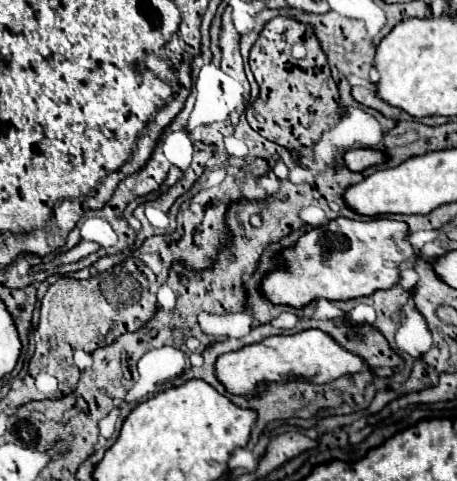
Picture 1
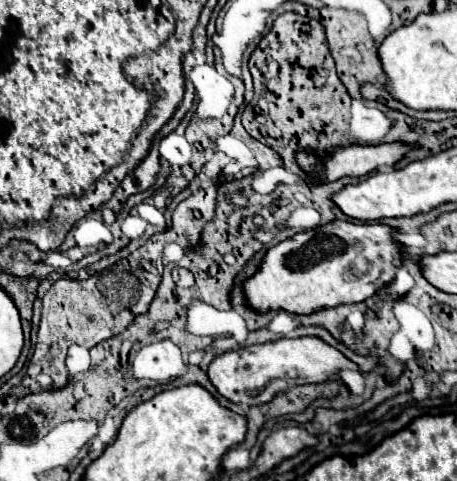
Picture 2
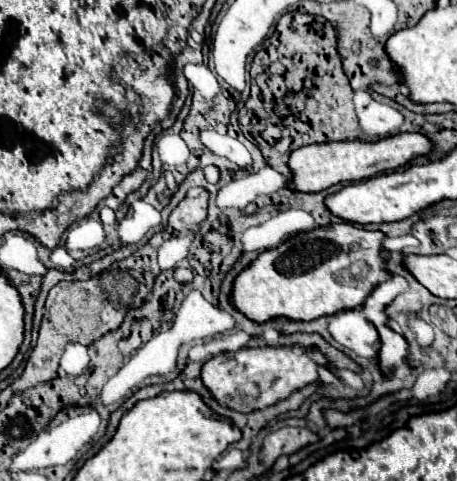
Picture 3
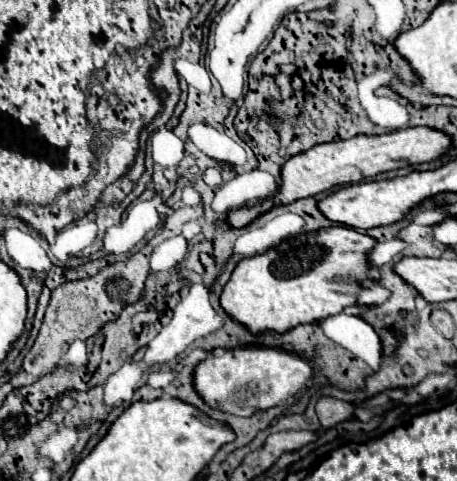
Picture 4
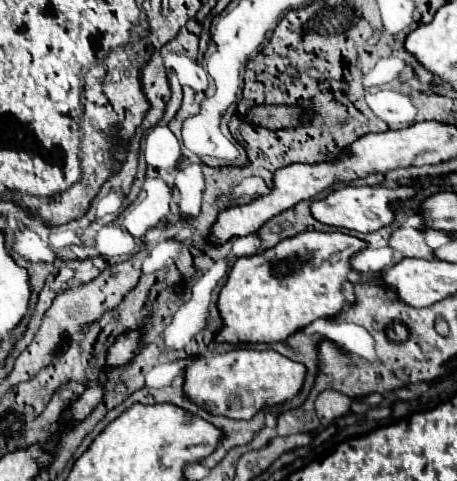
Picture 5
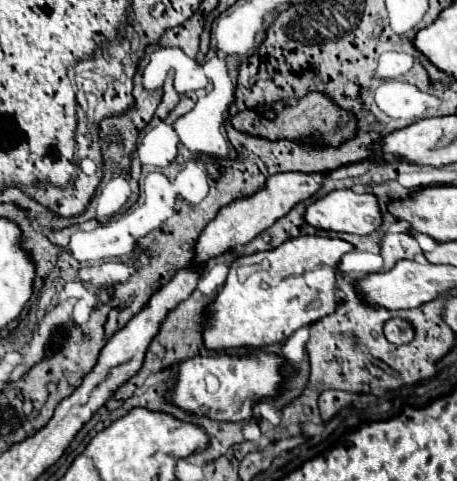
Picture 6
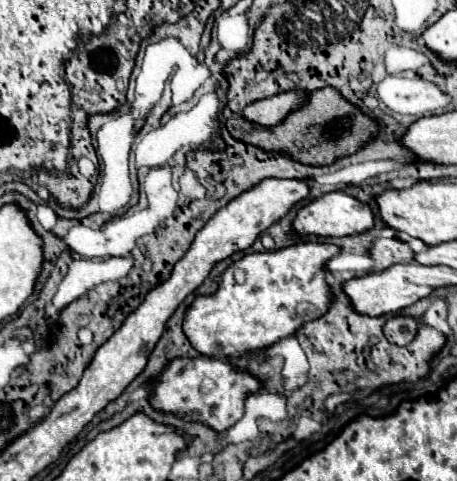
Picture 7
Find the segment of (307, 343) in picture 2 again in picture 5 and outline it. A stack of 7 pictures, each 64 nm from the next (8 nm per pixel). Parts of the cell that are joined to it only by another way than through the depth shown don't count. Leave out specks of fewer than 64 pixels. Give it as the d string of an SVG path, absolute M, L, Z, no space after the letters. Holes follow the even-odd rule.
M232 350L212 358L200 356L186 366L184 374L184 396L202 406L214 416L226 416L234 420L252 420L252 416L266 408L282 404L292 398L302 382L306 368L276 350Z

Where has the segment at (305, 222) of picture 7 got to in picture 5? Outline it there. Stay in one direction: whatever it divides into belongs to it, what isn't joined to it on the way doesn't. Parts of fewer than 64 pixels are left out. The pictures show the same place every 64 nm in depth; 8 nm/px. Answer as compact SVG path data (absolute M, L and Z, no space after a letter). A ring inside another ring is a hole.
M344 186L342 190L334 190L330 192L326 198L322 200L314 200L310 206L310 212L314 216L314 220L326 224L326 226L334 226L334 228L346 228L346 230L354 230L354 232L374 232L380 230L382 226L388 226L392 222L392 212L388 208L388 202L394 200L406 200L414 196L414 188L410 186L396 186L396 188L384 188L384 186Z

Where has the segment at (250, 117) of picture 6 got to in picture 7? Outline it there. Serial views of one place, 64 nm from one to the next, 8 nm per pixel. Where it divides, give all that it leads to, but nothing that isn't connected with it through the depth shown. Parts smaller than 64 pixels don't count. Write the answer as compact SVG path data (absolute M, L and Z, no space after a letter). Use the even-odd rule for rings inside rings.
M336 88L314 90L310 94L310 102L300 110L290 112L288 118L278 126L262 128L238 116L238 118L226 120L226 128L234 140L240 140L244 144L256 144L256 148L268 148L268 152L284 152L284 156L296 156L296 160L304 160L304 164L312 164L312 166L324 166L324 164L332 164L332 160L340 160L340 156L352 156L360 148L364 148L368 140L374 140L376 136L376 120L372 120L370 116L364 116L360 108L344 100L344 96L336 92ZM342 116L352 118L350 132L342 132L334 140L328 140L332 122L336 122Z

